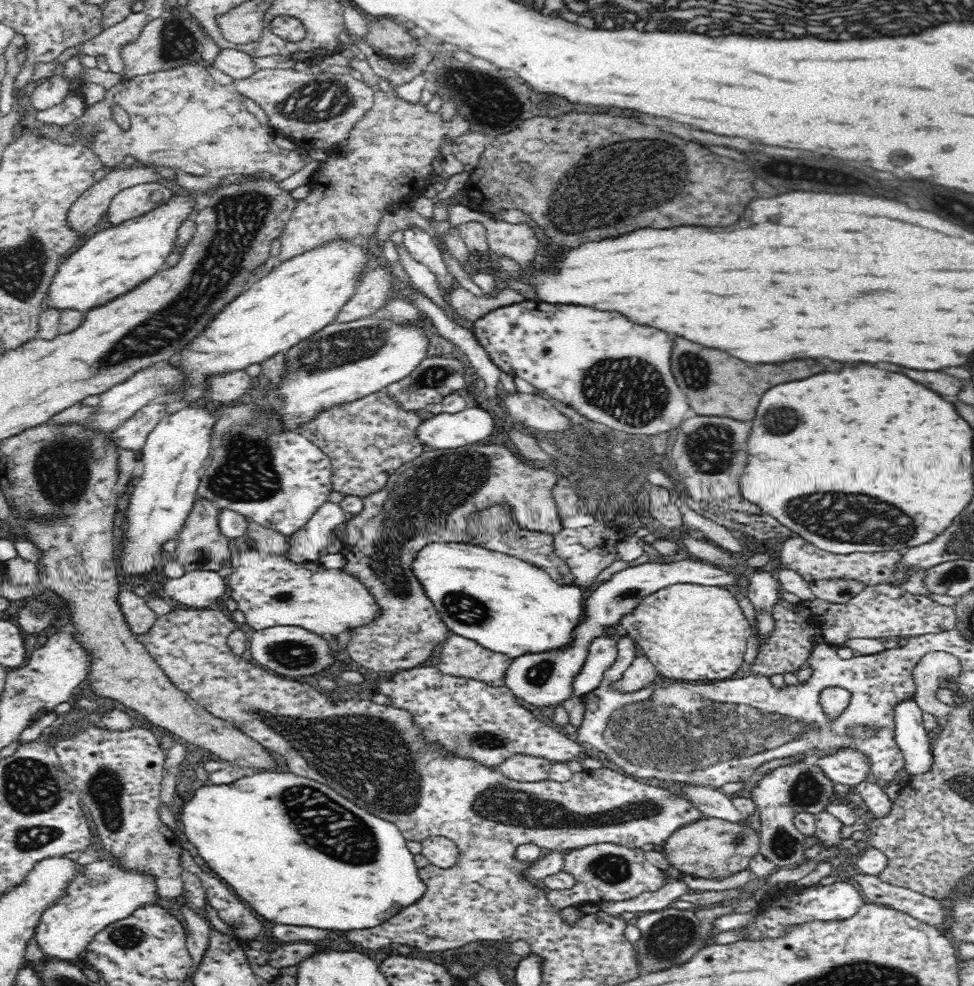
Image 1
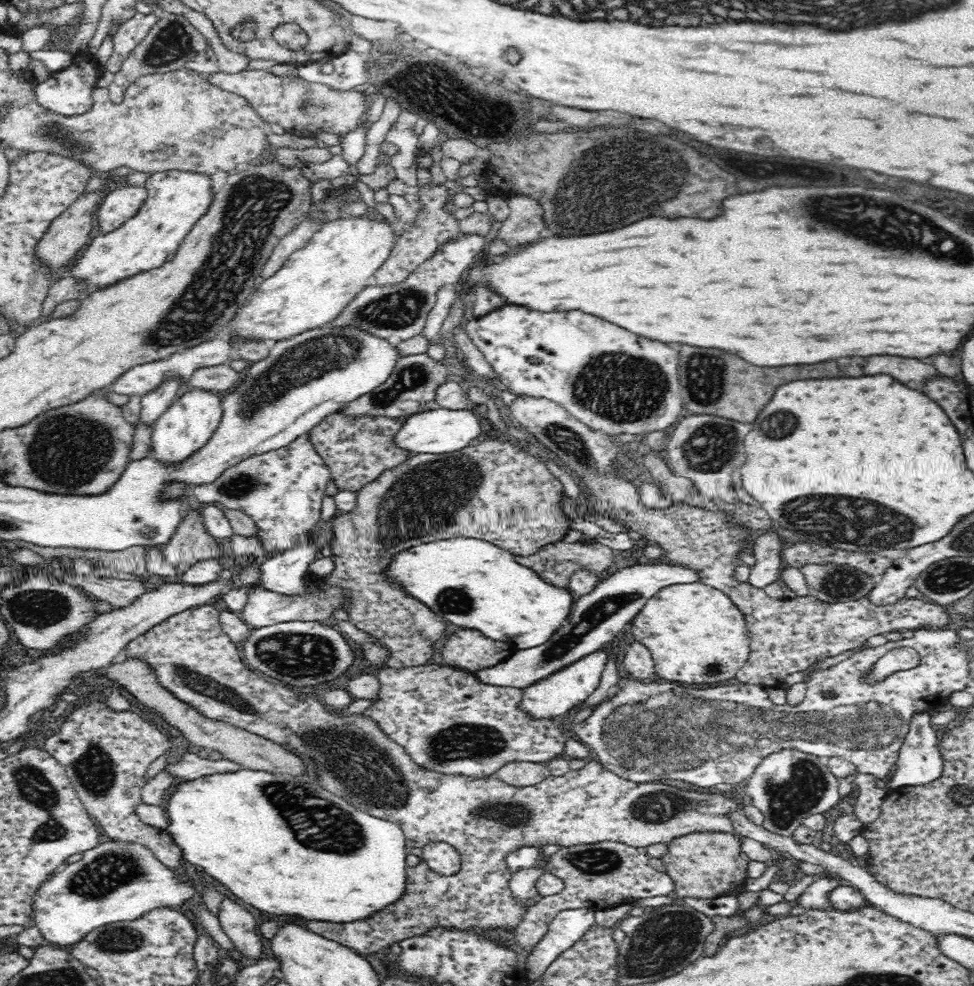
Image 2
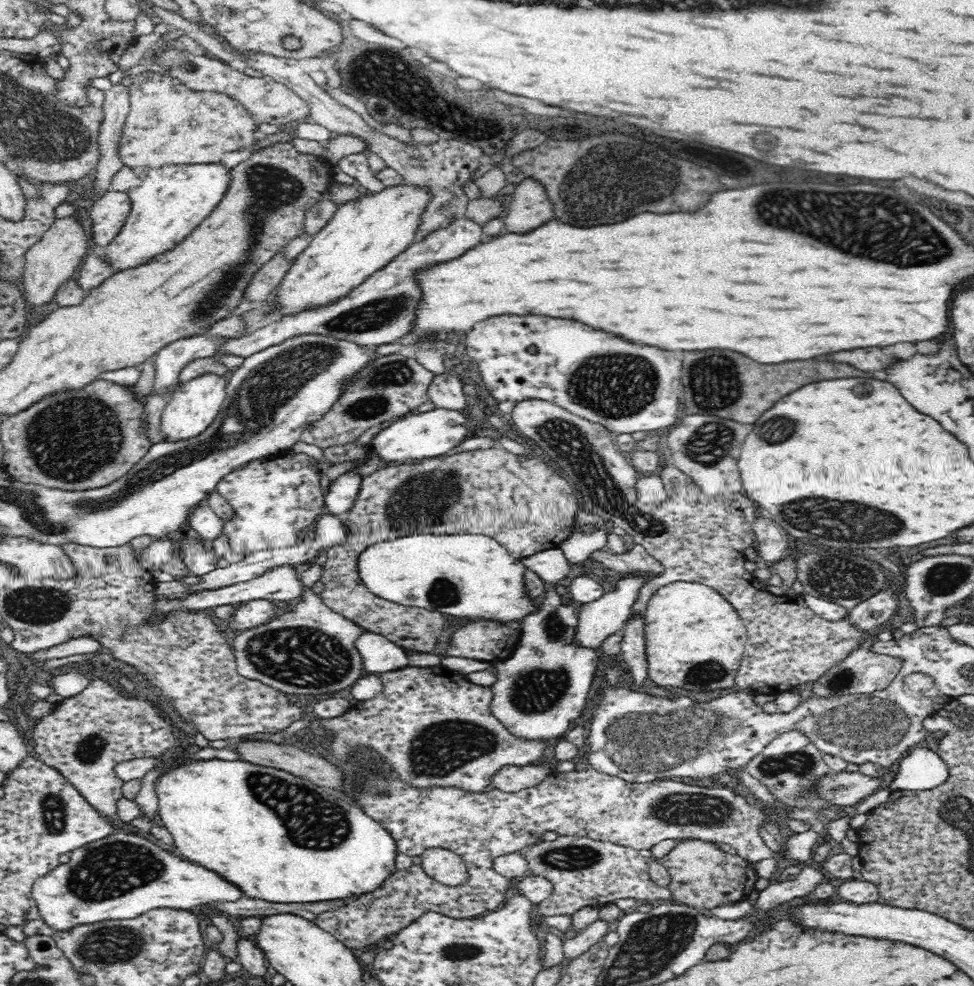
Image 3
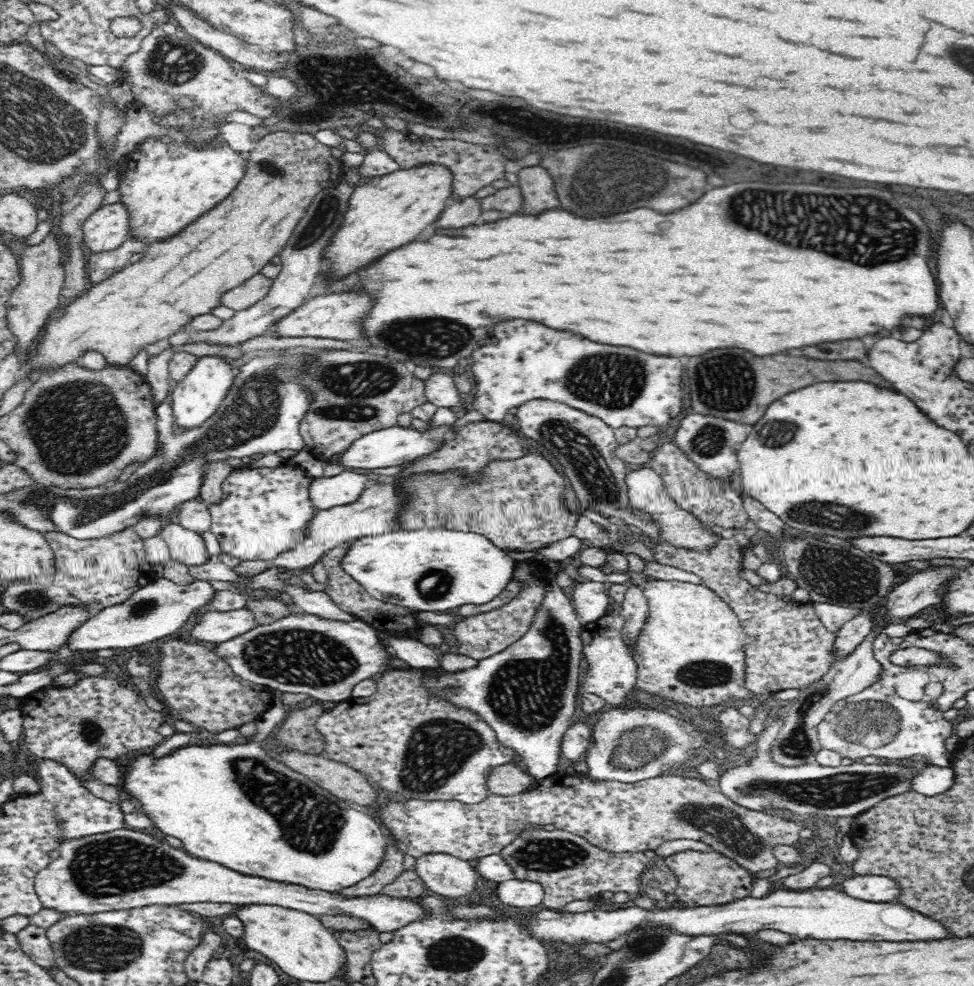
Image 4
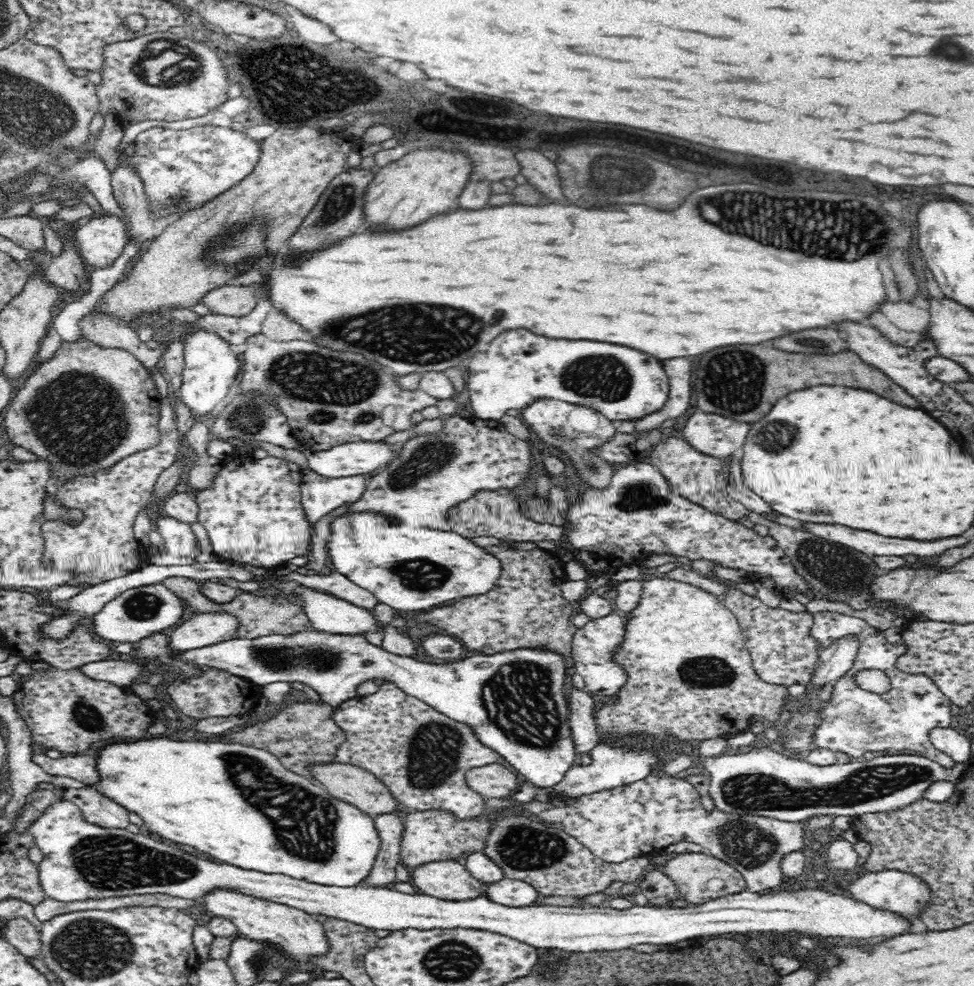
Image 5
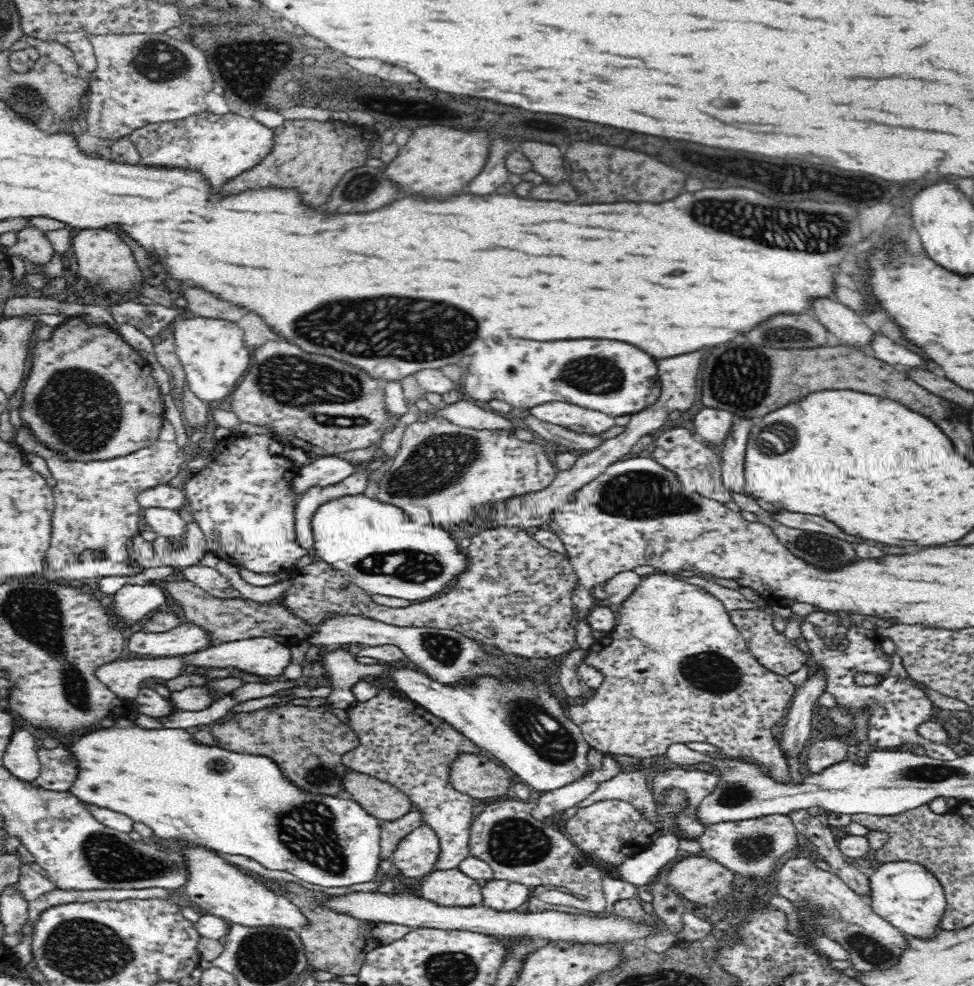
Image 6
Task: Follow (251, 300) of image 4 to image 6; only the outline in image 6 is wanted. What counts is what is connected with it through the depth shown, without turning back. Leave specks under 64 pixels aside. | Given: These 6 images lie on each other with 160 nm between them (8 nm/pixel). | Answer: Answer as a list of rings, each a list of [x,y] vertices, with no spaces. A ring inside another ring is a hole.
[[[202,288],[184,290],[184,298],[188,303],[186,309],[190,311],[190,314],[196,313],[196,316],[204,318],[219,319],[237,324],[249,312],[246,307],[222,300],[220,296],[208,292],[208,290],[202,290]]]

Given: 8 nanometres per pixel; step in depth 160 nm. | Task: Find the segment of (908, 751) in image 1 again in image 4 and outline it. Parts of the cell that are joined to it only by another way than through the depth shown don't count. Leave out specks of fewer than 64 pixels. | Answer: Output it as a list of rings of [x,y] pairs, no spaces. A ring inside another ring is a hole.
[[[926,764],[924,768],[920,768],[914,774],[914,778],[910,781],[910,788],[920,794],[934,796],[948,790],[948,787],[952,786],[954,778],[951,767]]]

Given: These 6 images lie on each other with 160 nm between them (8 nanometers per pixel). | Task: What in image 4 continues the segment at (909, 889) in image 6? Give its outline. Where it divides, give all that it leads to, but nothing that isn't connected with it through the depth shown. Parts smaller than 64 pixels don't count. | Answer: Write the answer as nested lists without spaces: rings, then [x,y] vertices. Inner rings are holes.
[[[854,876],[841,880],[844,892],[866,902],[896,902],[897,886],[880,876]]]

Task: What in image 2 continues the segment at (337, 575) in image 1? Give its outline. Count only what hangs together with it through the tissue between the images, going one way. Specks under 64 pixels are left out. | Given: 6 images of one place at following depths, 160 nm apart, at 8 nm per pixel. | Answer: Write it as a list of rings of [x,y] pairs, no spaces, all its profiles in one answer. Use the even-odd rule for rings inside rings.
[[[248,559],[239,561],[241,563],[241,571],[237,576],[237,583],[243,584],[243,588],[247,590],[245,598],[245,606],[239,617],[249,625],[250,629],[264,628],[264,626],[272,626],[280,624],[280,622],[294,622],[296,620],[302,622],[319,622],[326,624],[330,618],[333,618],[334,612],[342,610],[346,612],[348,606],[352,606],[352,595],[346,587],[340,585],[332,585],[326,581],[326,576],[314,576],[305,573],[303,578],[303,591],[296,594],[282,594],[280,591],[274,591],[262,585],[262,561],[250,561]]]

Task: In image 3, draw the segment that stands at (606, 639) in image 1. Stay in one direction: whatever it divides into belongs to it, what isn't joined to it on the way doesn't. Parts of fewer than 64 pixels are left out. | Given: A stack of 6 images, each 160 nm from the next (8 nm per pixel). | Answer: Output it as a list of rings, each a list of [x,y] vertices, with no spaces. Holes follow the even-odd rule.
[[[560,548],[543,550],[520,561],[525,568],[538,573],[542,581],[546,581],[546,591],[539,600],[542,610],[524,618],[514,654],[493,665],[500,678],[496,684],[488,686],[494,691],[490,709],[519,738],[556,739],[567,734],[570,722],[586,708],[601,658],[595,650],[569,644],[577,619],[576,608],[562,603],[562,595],[555,589],[559,582],[567,581],[574,575],[576,566],[570,564],[564,551]]]

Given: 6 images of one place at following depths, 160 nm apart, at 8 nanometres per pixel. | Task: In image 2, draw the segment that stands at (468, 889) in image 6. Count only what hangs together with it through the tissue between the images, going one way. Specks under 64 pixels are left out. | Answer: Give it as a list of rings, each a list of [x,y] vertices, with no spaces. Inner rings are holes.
[[[429,842],[422,847],[423,861],[439,874],[456,874],[461,867],[461,856],[454,845],[447,842]]]

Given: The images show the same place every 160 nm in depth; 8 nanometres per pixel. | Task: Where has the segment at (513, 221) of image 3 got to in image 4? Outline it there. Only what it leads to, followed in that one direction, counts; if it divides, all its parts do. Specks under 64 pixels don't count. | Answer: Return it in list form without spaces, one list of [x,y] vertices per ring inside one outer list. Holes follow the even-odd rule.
[[[536,165],[516,168],[516,172],[522,200],[520,214],[540,216],[546,210],[554,210],[560,206],[552,186],[552,177],[547,170]]]

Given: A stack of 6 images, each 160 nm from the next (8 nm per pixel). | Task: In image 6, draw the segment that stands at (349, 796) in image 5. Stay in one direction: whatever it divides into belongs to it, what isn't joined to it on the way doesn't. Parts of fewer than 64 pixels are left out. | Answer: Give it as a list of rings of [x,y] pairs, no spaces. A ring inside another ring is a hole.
[[[349,769],[341,782],[341,790],[380,821],[399,819],[411,812],[408,797],[388,782]]]

